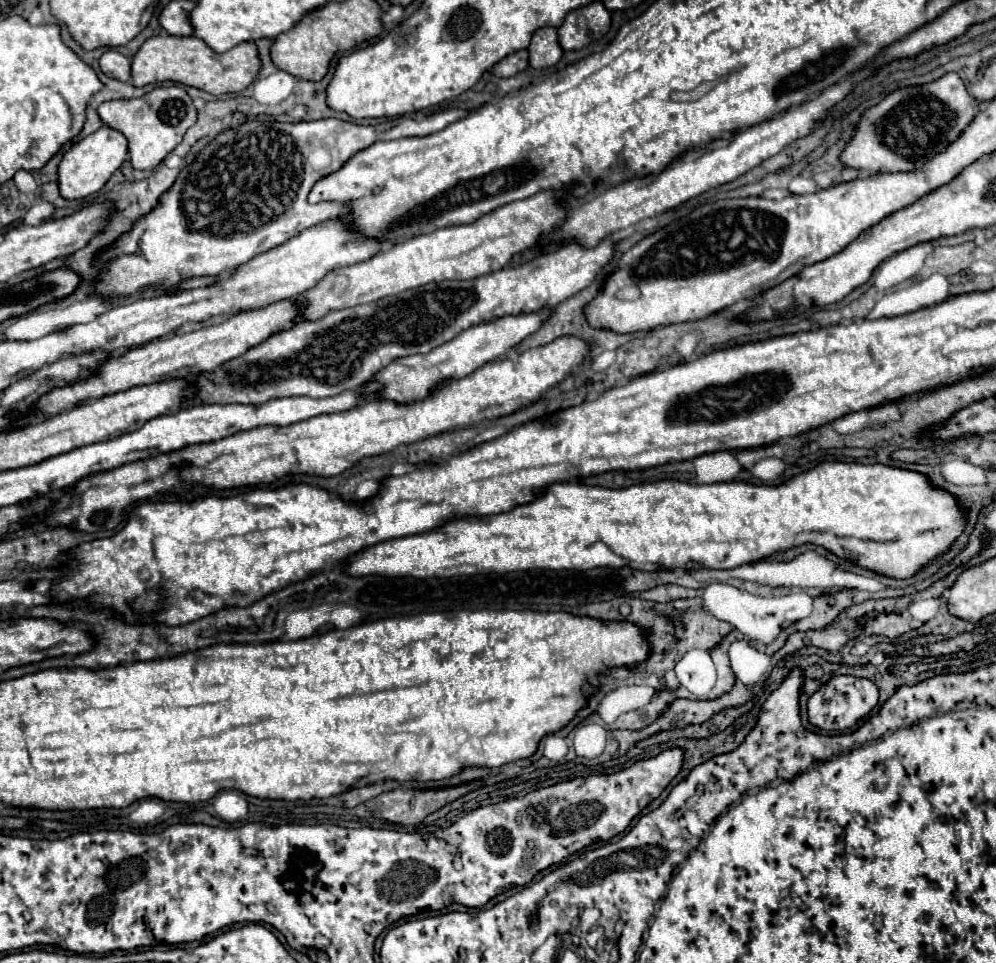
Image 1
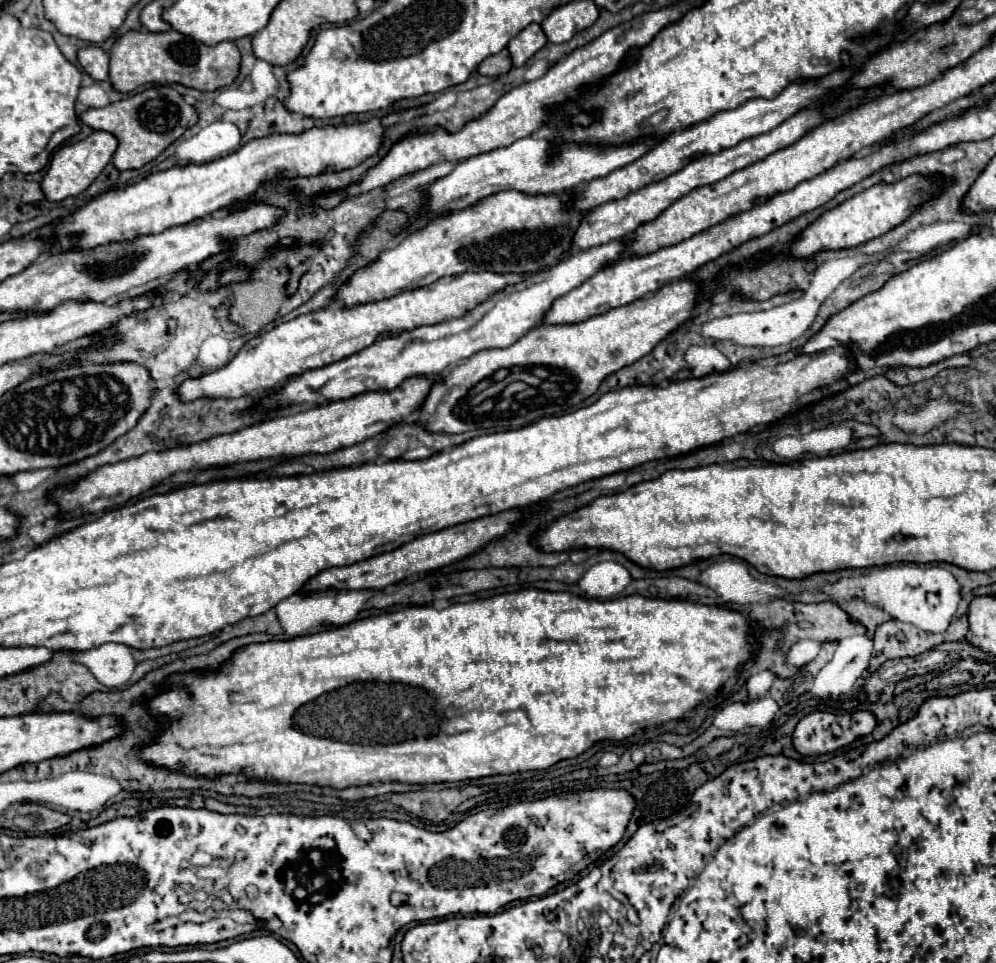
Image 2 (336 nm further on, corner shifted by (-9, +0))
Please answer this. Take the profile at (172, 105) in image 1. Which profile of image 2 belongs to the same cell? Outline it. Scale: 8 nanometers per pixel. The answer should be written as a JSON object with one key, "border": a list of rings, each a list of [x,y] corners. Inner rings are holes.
{"border":[[[152,86],[140,94],[134,94],[120,102],[112,102],[104,108],[90,108],[82,112],[80,118],[90,128],[110,132],[118,138],[120,144],[112,160],[118,170],[142,168],[198,122],[196,110],[186,104],[184,98],[170,86]]]}

